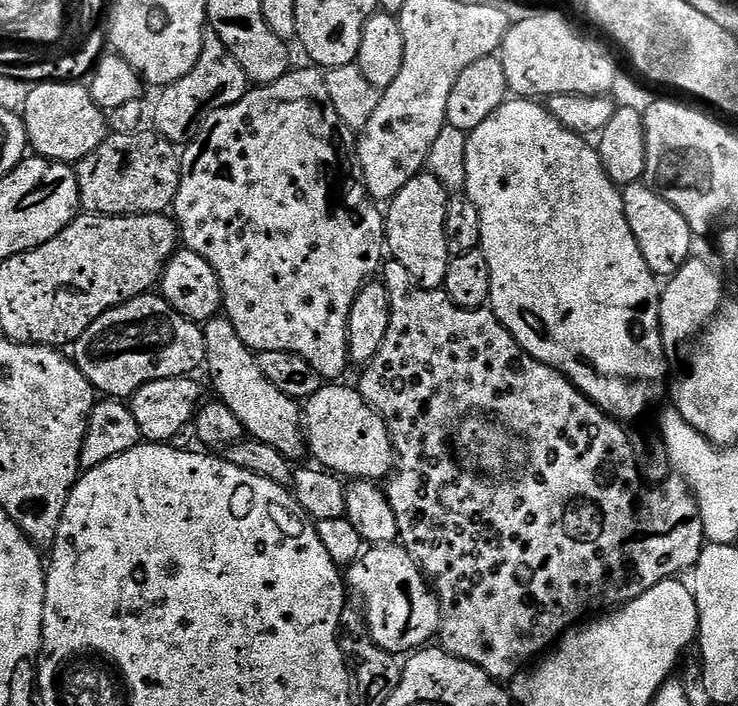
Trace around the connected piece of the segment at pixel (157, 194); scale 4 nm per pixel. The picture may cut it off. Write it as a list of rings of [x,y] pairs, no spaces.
[[[113,131],[85,160],[75,165],[80,187],[80,207],[98,216],[164,214],[175,205],[180,185],[181,153],[155,131]]]

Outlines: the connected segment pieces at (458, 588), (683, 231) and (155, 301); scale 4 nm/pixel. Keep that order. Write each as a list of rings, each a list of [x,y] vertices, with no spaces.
[[[389,259],[387,263],[383,265],[382,276],[383,272],[384,277],[382,277],[382,283],[384,289],[388,292],[388,298],[390,300],[390,322],[386,326],[386,338],[382,338],[382,346],[378,350],[378,354],[374,354],[372,361],[361,371],[364,373],[360,376],[358,391],[362,399],[364,399],[364,402],[379,412],[382,419],[384,419],[384,425],[388,428],[389,435],[392,436],[394,474],[387,477],[386,495],[394,512],[394,518],[398,522],[398,530],[400,531],[398,537],[399,543],[416,559],[416,564],[430,581],[431,587],[435,591],[436,601],[440,603],[439,647],[449,652],[452,656],[457,656],[466,662],[470,662],[474,666],[478,666],[487,676],[491,676],[493,680],[497,682],[508,682],[511,681],[512,677],[515,676],[517,672],[521,671],[522,666],[535,661],[541,653],[551,649],[556,641],[559,640],[569,628],[573,627],[577,622],[583,621],[589,614],[596,614],[601,610],[612,610],[619,605],[627,604],[629,600],[638,598],[646,590],[658,586],[658,582],[679,577],[681,574],[684,574],[680,572],[686,571],[687,568],[688,571],[695,569],[698,558],[700,557],[700,552],[704,548],[706,541],[704,538],[702,518],[700,517],[700,511],[696,505],[696,500],[692,497],[692,491],[688,489],[688,483],[685,482],[682,477],[672,474],[669,475],[668,479],[665,480],[663,484],[659,486],[649,486],[644,477],[641,476],[640,472],[636,469],[629,433],[627,431],[624,433],[623,430],[620,429],[623,427],[621,427],[613,417],[603,412],[603,410],[598,405],[592,403],[592,401],[587,400],[587,398],[569,382],[567,376],[564,376],[558,370],[554,370],[550,366],[546,366],[542,362],[538,362],[530,353],[525,352],[524,347],[509,334],[506,330],[506,326],[502,326],[502,322],[499,318],[492,313],[491,307],[460,308],[443,290],[421,288],[420,285],[412,279],[412,276],[406,270],[406,266],[402,266],[402,262],[398,262],[394,259]]]
[[[643,182],[623,185],[622,195],[626,222],[630,222],[630,234],[634,234],[638,250],[642,250],[642,258],[646,258],[646,266],[650,266],[657,278],[672,276],[693,255],[694,234],[686,218],[682,218],[682,214],[678,214],[678,210],[674,210],[666,198]]]
[[[159,294],[135,296],[125,304],[119,304],[102,313],[71,345],[71,359],[92,383],[97,393],[108,398],[131,398],[146,382],[158,382],[162,378],[174,378],[195,373],[195,368],[205,363],[204,330],[195,320],[178,314]]]

